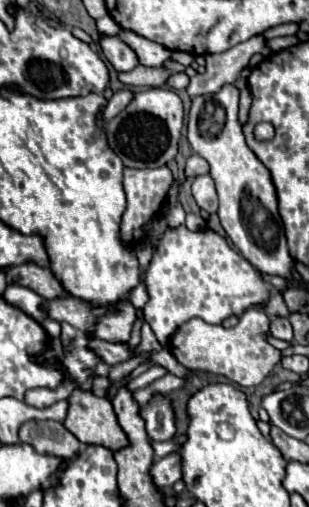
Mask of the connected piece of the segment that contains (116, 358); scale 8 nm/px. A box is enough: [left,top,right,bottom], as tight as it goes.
[92,338,130,366]

